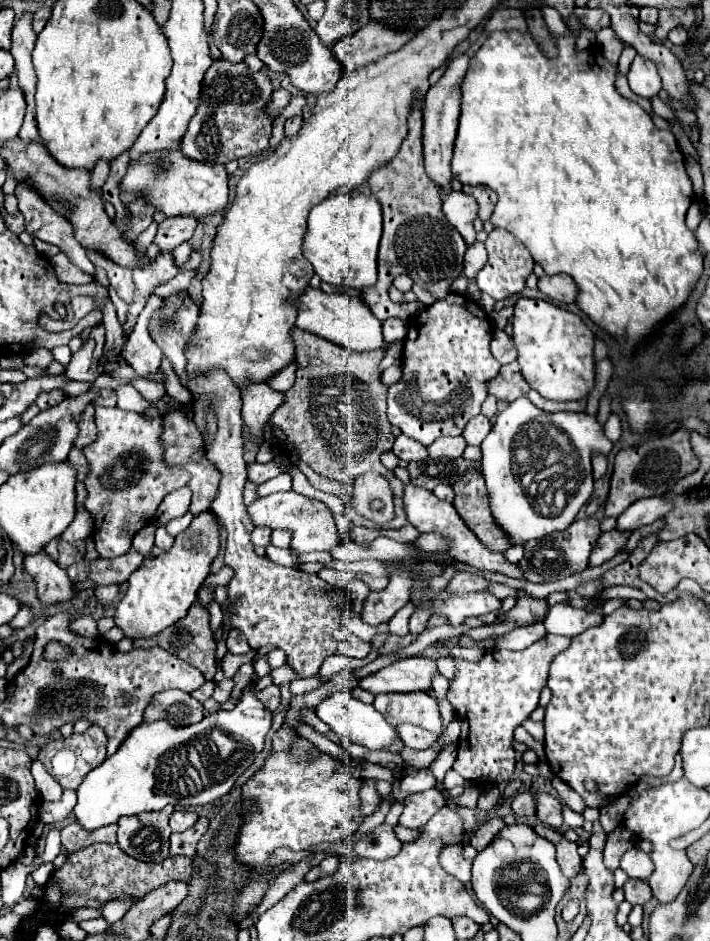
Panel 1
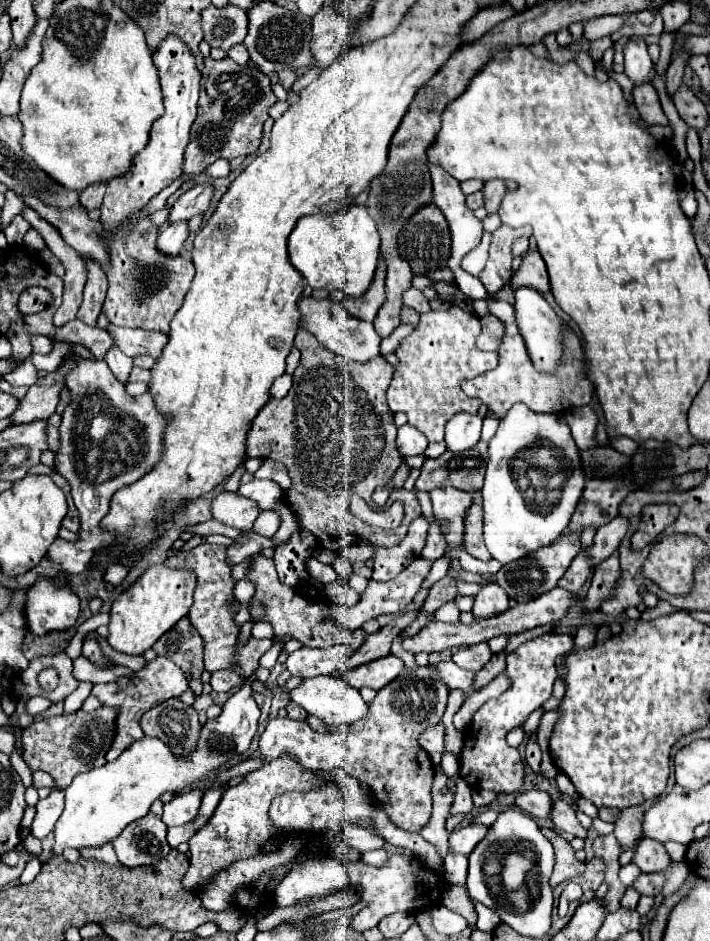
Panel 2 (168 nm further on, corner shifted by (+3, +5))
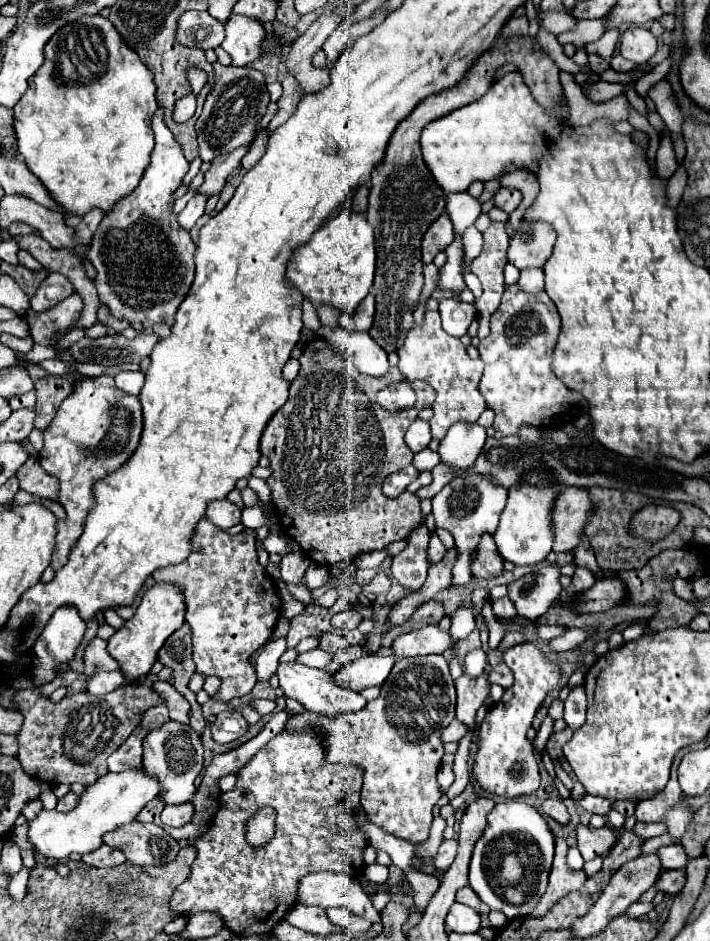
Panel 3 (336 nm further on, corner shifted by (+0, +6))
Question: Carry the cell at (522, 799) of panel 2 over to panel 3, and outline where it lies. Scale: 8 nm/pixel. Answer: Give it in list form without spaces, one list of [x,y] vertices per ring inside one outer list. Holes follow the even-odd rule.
[[[546,800],[542,804],[542,812],[548,814],[550,818],[554,818],[556,822],[560,824],[568,824],[570,822],[570,814],[568,814],[568,808],[562,800]]]

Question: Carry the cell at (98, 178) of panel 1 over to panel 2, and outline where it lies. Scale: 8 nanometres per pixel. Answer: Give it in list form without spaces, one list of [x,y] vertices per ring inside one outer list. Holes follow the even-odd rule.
[[[93,183],[87,189],[81,191],[81,205],[89,211],[89,209],[99,209],[101,201],[105,195],[105,183]]]

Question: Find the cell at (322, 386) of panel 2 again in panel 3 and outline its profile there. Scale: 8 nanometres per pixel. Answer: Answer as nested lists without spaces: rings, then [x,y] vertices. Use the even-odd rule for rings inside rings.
[[[314,338],[314,342],[304,348],[300,374],[290,384],[288,402],[272,416],[262,434],[260,452],[270,460],[272,468],[272,476],[266,484],[270,486],[272,504],[282,530],[300,544],[310,560],[318,564],[336,566],[344,560],[354,560],[364,552],[384,550],[388,544],[406,538],[412,526],[422,520],[418,496],[388,498],[382,492],[382,482],[390,474],[410,466],[414,456],[404,442],[404,434],[418,418],[418,410],[388,414],[374,400],[382,386],[400,380],[404,380],[404,376],[396,368],[392,368],[386,378],[366,378],[364,374],[358,374],[342,354],[332,350],[326,340]]]

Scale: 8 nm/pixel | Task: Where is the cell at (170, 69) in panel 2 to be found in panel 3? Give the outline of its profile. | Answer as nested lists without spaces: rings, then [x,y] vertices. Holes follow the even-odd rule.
[[[156,110],[152,118],[152,130],[156,146],[146,176],[134,194],[122,198],[122,202],[102,218],[86,252],[86,260],[96,270],[94,286],[100,302],[104,302],[116,318],[142,324],[164,322],[172,326],[174,314],[194,280],[196,242],[192,242],[188,230],[180,228],[172,212],[174,192],[188,172],[188,162],[168,126],[164,126],[160,110]]]

